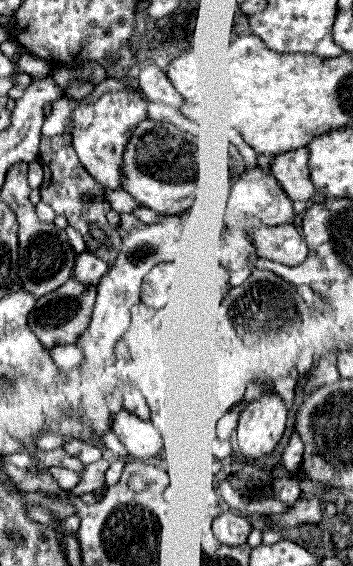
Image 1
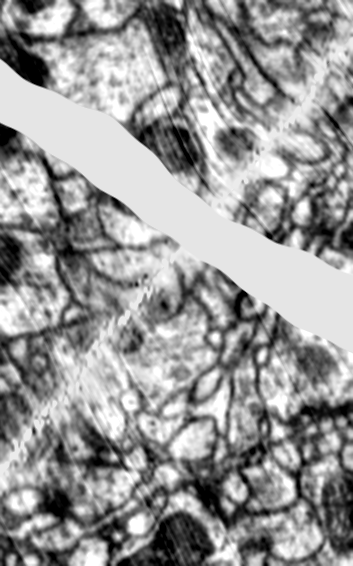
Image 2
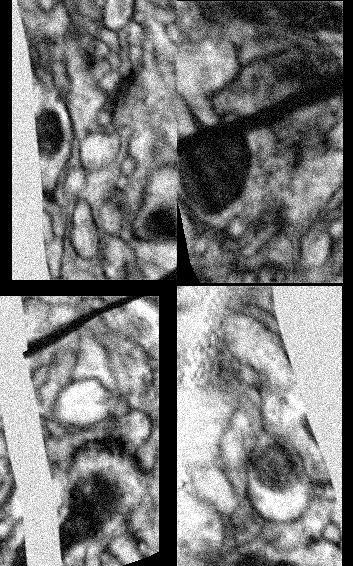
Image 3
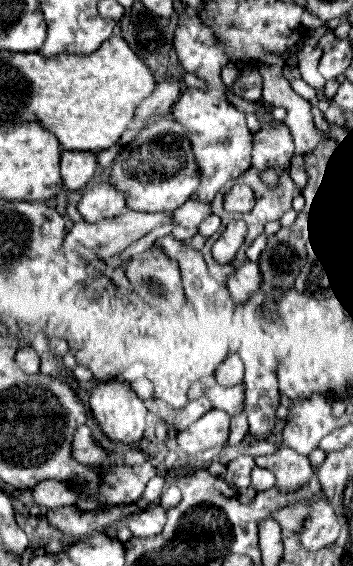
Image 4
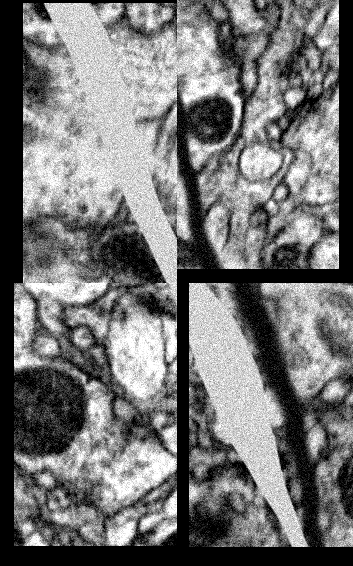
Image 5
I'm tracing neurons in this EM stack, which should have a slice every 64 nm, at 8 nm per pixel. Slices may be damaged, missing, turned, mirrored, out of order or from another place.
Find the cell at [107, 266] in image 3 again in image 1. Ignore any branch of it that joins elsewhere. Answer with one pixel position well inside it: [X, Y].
[88, 268]

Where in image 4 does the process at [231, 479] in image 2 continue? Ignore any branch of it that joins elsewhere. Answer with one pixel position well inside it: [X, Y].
[262, 480]

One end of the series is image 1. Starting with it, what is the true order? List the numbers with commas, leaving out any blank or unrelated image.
1, 4, 2, 3, 5

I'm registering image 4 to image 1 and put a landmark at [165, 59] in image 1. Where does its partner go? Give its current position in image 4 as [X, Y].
[162, 62]

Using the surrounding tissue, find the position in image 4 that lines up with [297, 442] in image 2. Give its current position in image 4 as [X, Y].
[317, 432]

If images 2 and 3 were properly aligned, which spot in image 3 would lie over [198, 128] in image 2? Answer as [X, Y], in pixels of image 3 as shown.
[288, 426]

